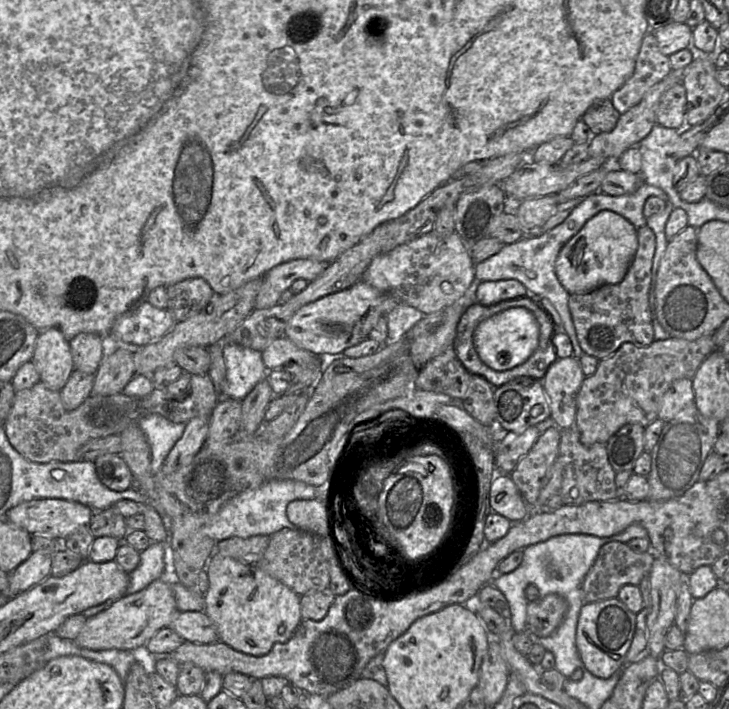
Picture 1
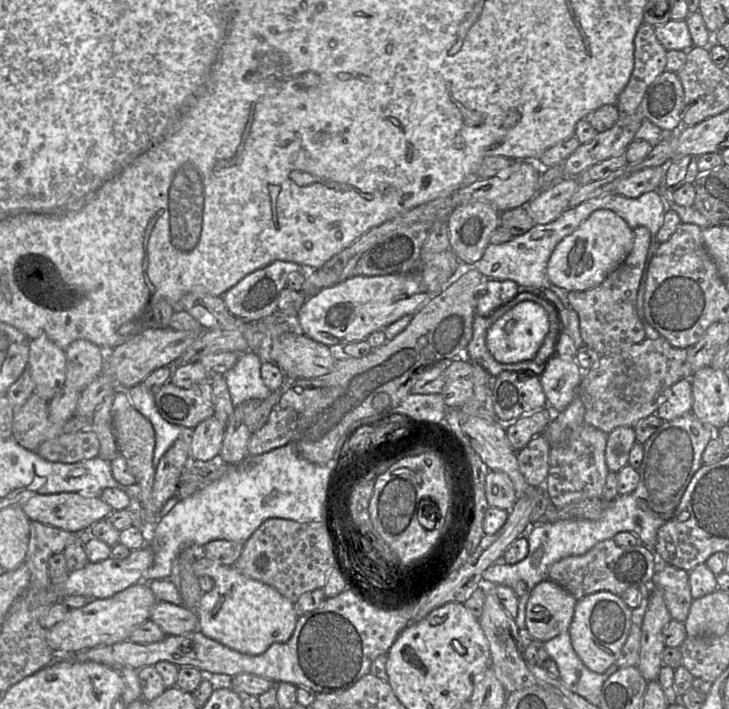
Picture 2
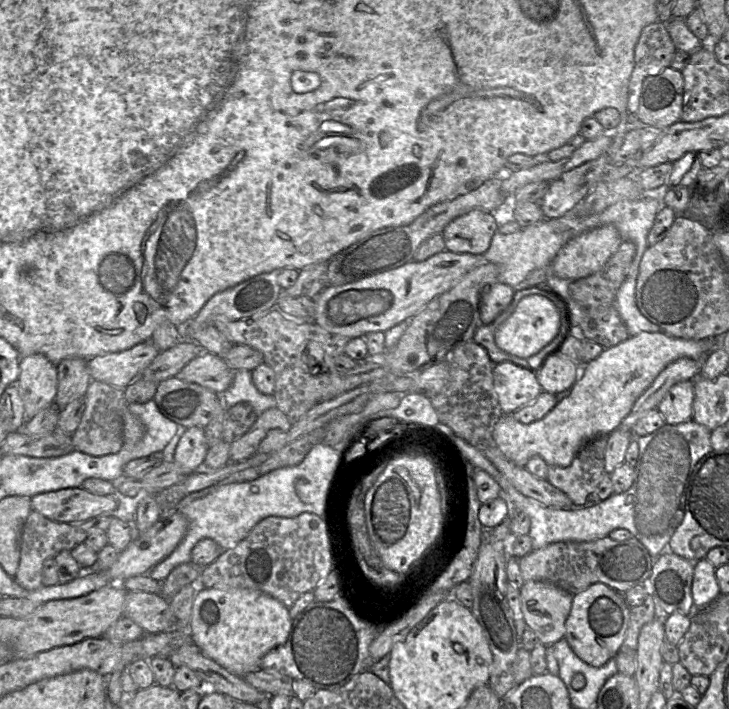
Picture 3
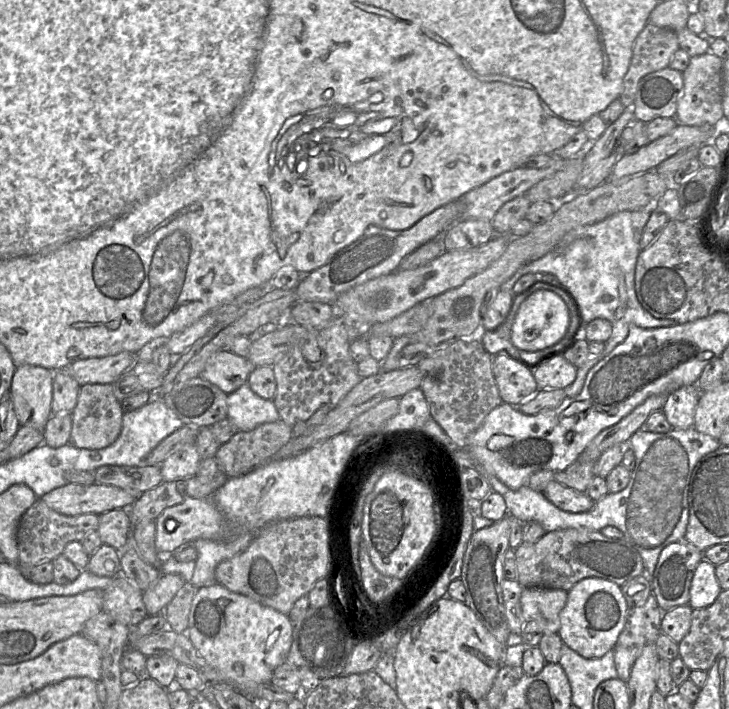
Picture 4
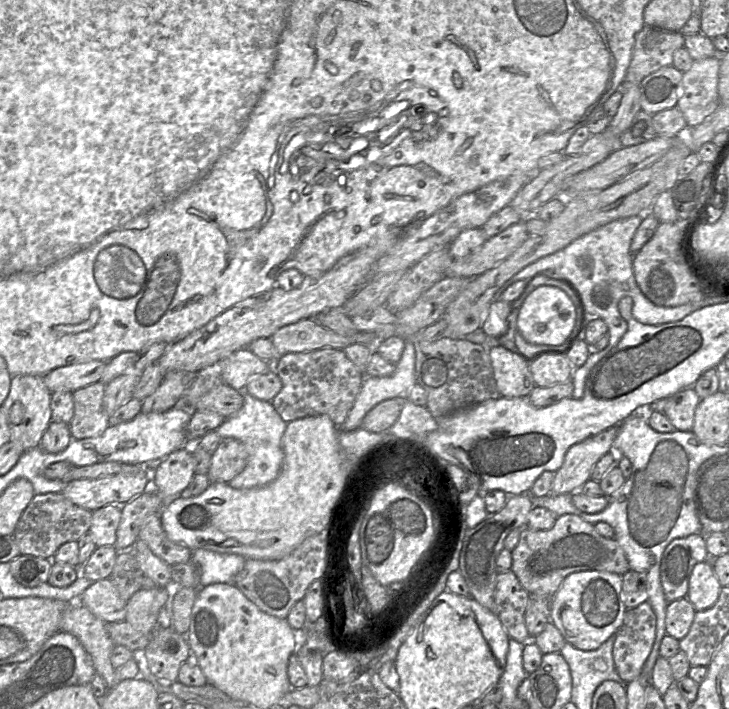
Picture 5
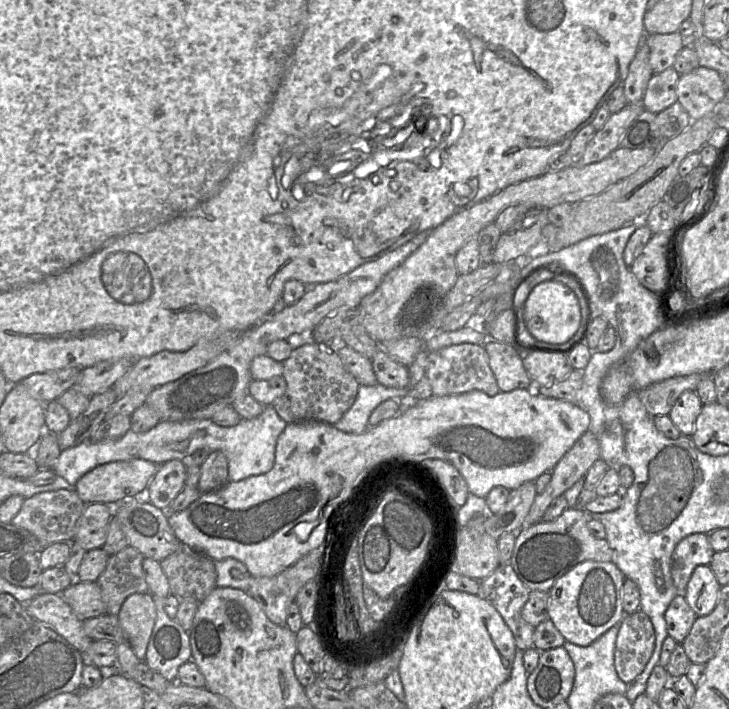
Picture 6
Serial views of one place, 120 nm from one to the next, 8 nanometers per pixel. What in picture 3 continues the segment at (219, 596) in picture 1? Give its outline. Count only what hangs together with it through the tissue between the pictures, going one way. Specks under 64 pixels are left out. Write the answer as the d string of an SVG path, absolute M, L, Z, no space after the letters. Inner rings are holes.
M193 562L175 567L161 583L160 595L170 601L186 585L196 584L196 596L188 631L204 655L238 676L261 669L261 659L289 638L293 619L279 600L255 589L205 588L201 584L204 567Z

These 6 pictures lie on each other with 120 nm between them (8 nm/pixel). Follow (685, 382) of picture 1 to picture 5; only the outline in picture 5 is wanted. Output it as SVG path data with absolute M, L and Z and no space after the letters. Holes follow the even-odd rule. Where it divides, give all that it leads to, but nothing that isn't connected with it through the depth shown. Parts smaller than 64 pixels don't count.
M684 388L675 395L663 399L667 399L663 413L675 429L692 431L695 410L701 400L694 388Z

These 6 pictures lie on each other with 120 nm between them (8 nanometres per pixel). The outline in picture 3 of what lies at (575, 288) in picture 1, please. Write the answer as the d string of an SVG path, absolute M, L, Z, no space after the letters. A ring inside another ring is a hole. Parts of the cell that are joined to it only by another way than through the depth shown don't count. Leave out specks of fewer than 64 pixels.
M604 225L590 231L584 232L569 240L558 252L548 267L533 270L526 279L514 289L536 287L545 282L550 275L557 276L569 281L576 281L588 277L601 270L607 261L614 255L622 243L618 230L613 225Z

